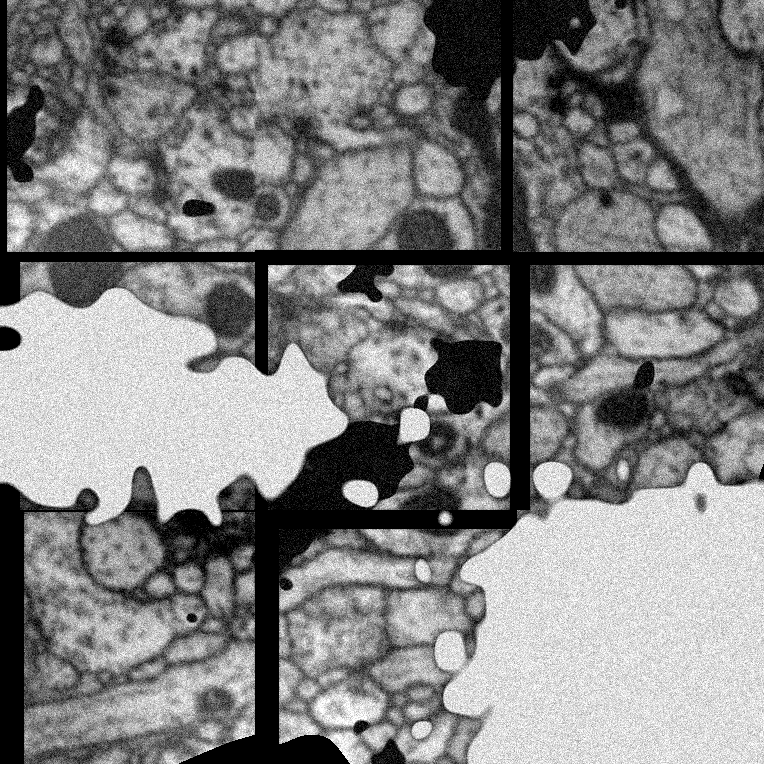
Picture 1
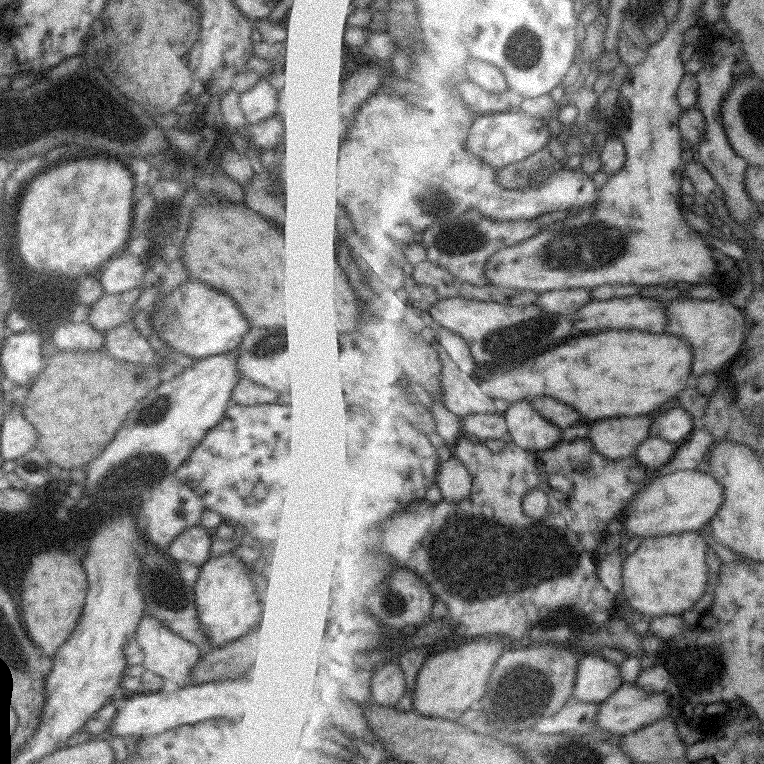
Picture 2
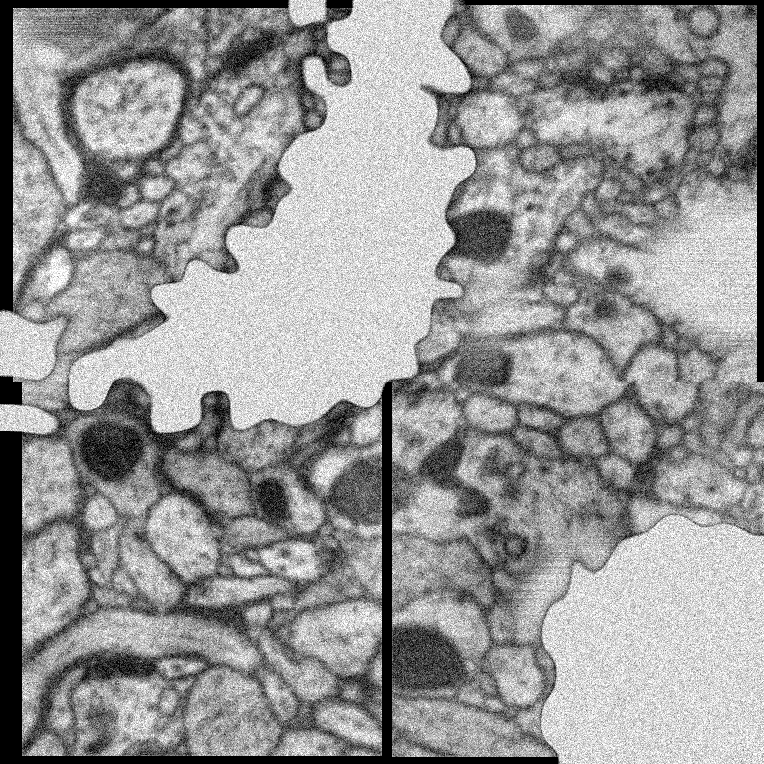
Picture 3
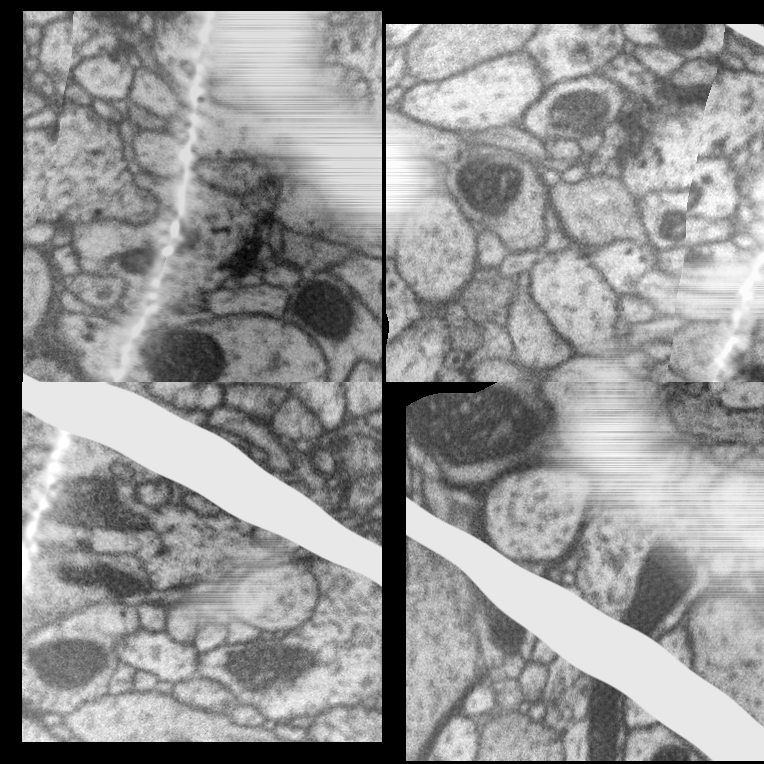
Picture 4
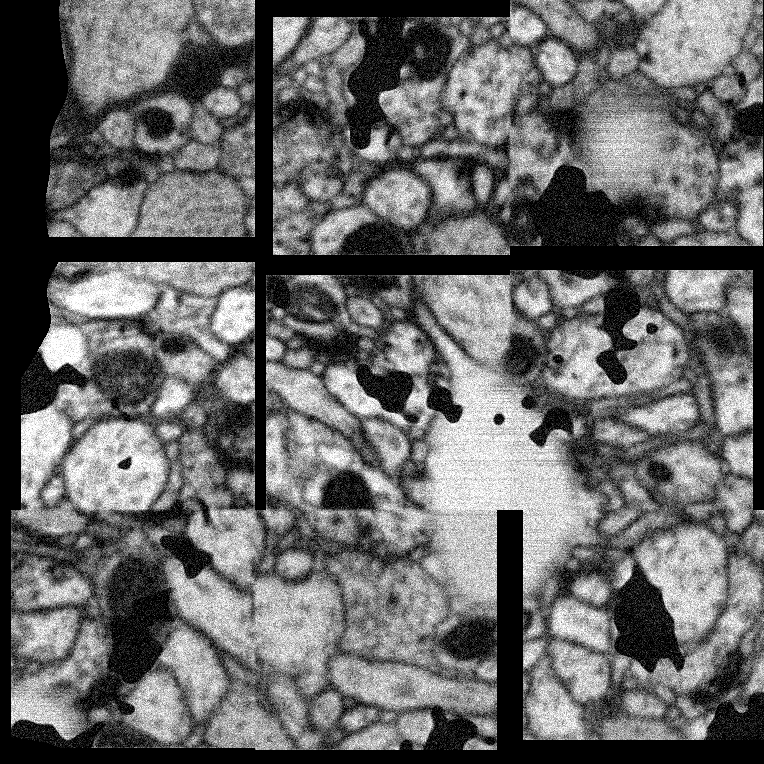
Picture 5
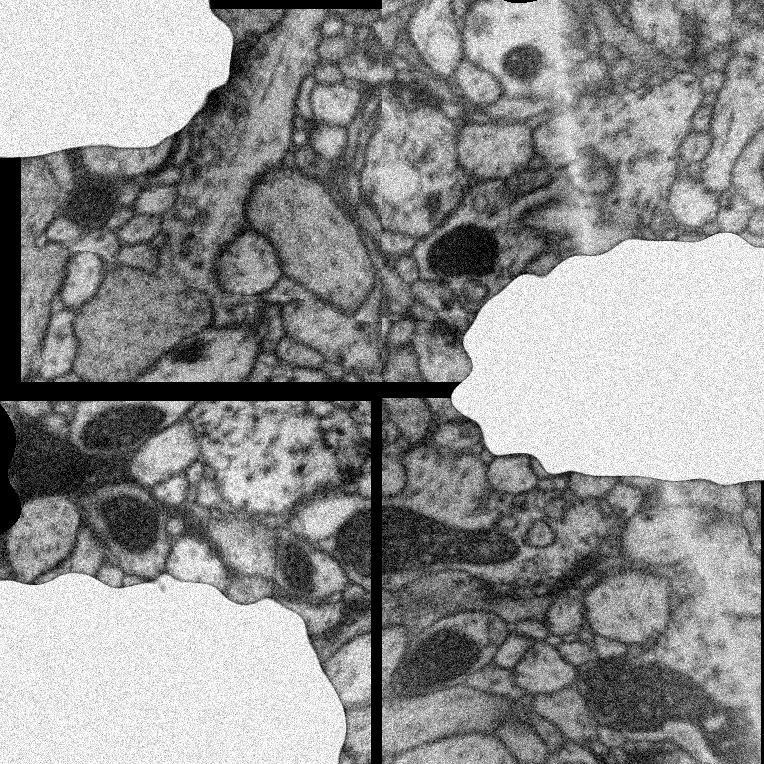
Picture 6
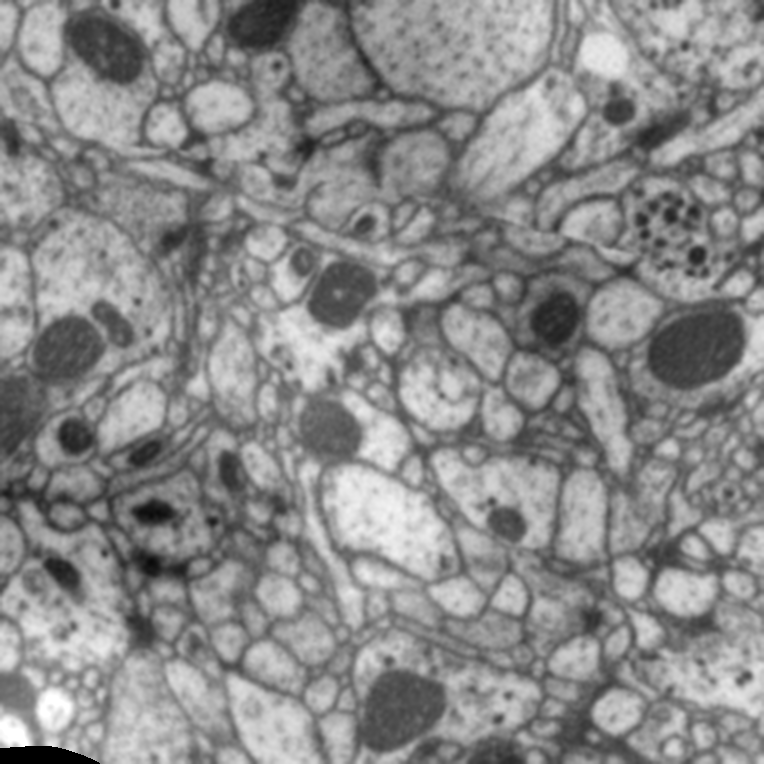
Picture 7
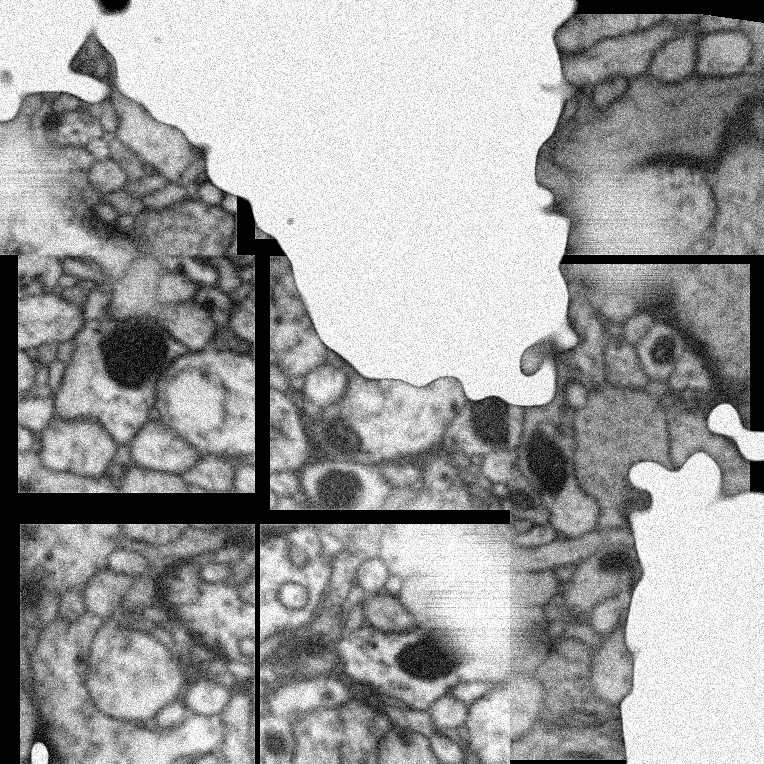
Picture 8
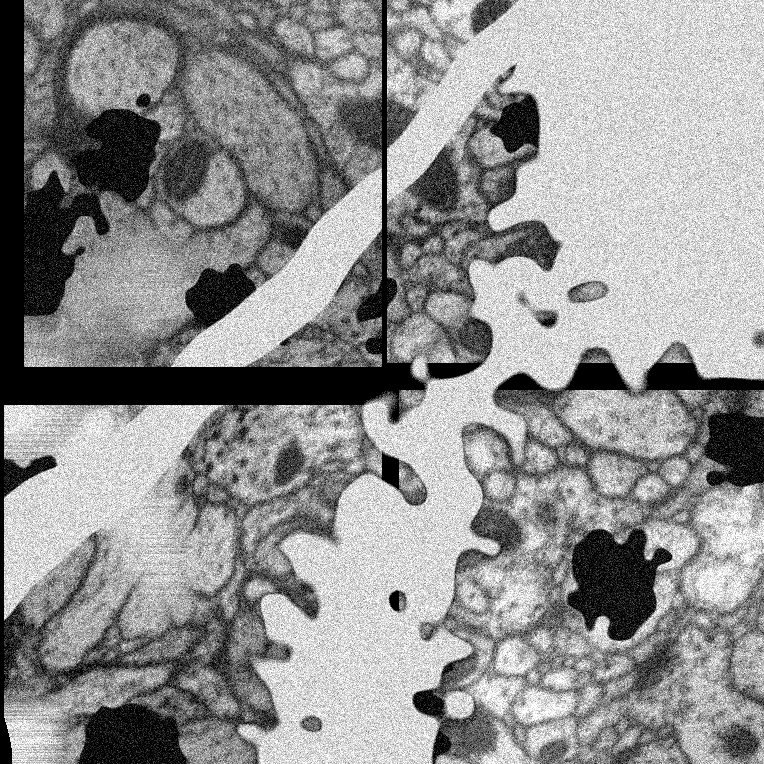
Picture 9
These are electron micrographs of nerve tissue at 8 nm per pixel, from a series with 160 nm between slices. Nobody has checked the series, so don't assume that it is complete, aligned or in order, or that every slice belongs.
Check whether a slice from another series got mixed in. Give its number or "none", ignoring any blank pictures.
7

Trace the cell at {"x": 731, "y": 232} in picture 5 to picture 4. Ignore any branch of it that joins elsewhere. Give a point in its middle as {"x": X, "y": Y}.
{"x": 266, "y": 299}

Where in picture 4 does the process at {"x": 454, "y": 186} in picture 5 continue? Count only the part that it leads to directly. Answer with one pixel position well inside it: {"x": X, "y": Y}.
{"x": 63, "y": 166}

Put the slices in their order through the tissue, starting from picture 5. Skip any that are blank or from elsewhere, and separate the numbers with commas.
5, 8, 1, 4, 3, 6, 2, 9

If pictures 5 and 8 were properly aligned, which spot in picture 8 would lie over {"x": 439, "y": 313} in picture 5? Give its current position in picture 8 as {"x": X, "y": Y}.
{"x": 428, "y": 431}

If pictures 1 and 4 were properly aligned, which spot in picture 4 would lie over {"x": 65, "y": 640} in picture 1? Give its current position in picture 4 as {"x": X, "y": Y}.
{"x": 333, "y": 689}

